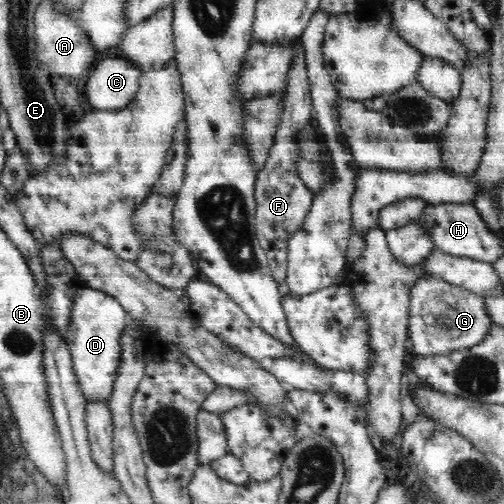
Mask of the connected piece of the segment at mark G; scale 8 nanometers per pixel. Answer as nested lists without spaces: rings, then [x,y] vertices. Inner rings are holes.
[[[420,277],[410,291],[409,305],[408,333],[416,355],[445,355],[478,344],[493,324],[481,296],[440,278]]]

